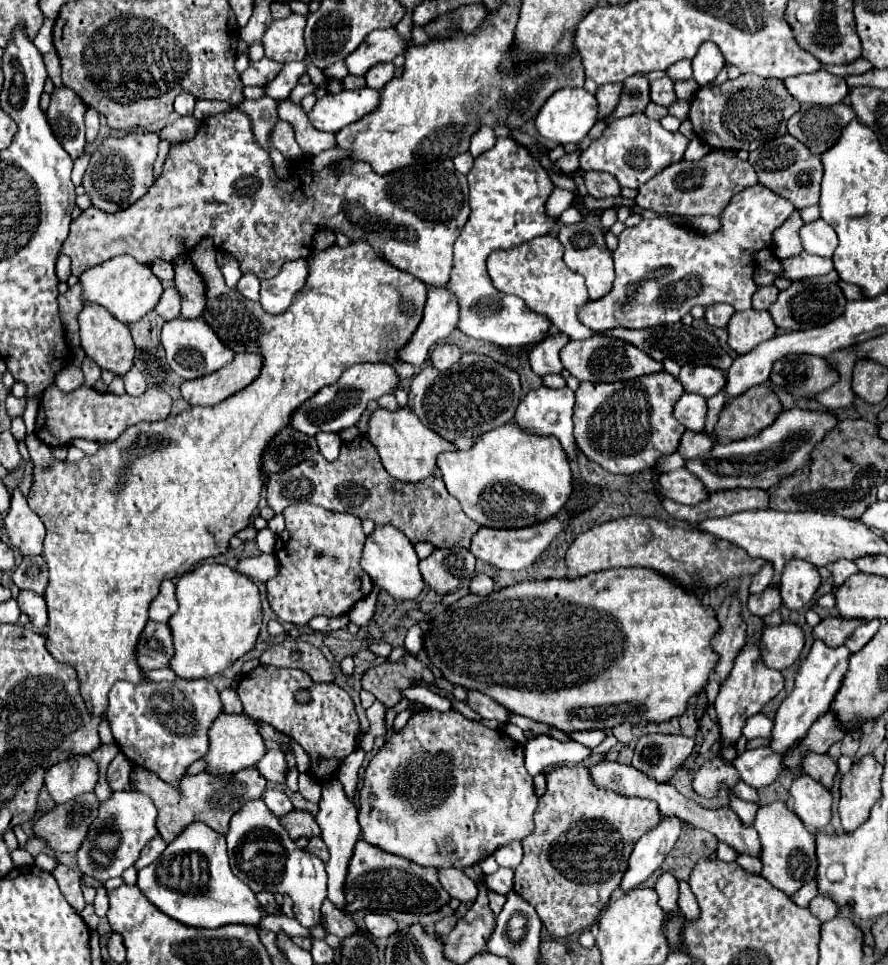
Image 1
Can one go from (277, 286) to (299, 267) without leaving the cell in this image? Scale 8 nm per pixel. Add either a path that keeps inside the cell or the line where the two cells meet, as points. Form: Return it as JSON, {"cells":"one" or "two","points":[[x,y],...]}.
{"cells":"one","points":[[290,280]]}

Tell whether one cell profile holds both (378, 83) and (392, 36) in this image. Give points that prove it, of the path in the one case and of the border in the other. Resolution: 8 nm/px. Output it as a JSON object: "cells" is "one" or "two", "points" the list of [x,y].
{"cells":"two","points":[[364,76],[366,75],[370,67],[373,67],[378,63],[392,62]]}

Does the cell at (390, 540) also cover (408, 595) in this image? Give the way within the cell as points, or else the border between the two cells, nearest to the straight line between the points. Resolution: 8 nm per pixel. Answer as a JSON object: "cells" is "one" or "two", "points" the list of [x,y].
{"cells":"one","points":[[405,592]]}

